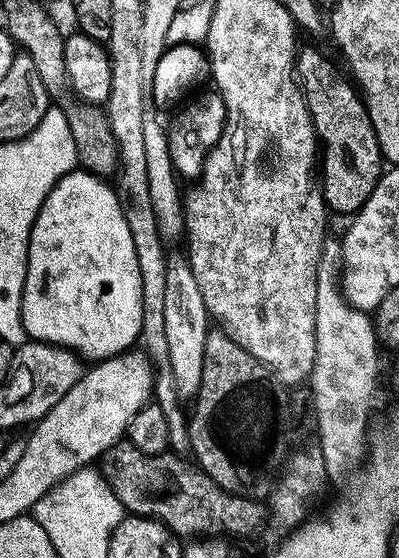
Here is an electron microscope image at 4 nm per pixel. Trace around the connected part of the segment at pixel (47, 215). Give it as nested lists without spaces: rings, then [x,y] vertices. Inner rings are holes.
[[[78,168],[53,185],[31,228],[21,305],[23,328],[30,339],[68,346],[85,360],[104,360],[126,353],[132,347],[129,345],[140,339],[143,324],[143,280],[139,280],[131,228],[127,228],[116,189],[105,182],[102,175]]]

